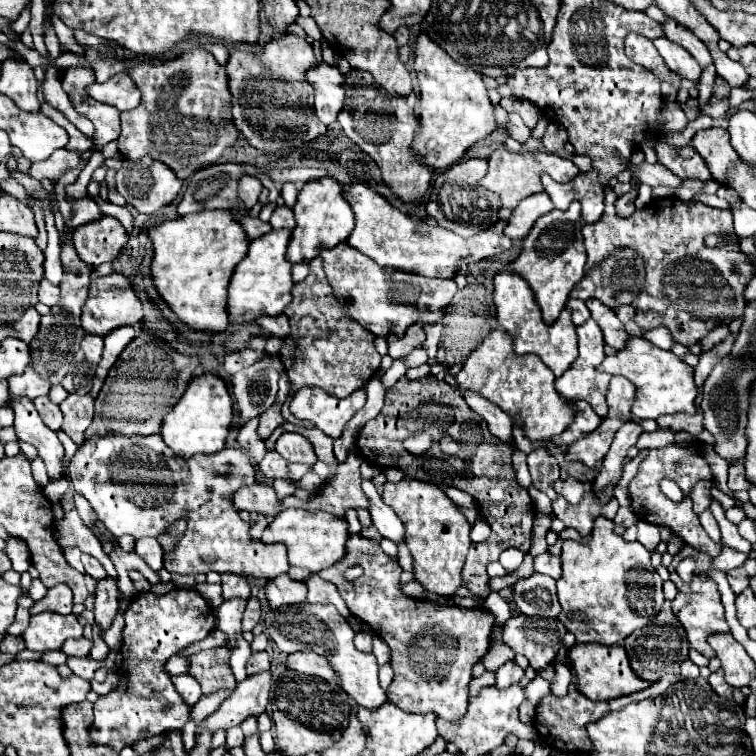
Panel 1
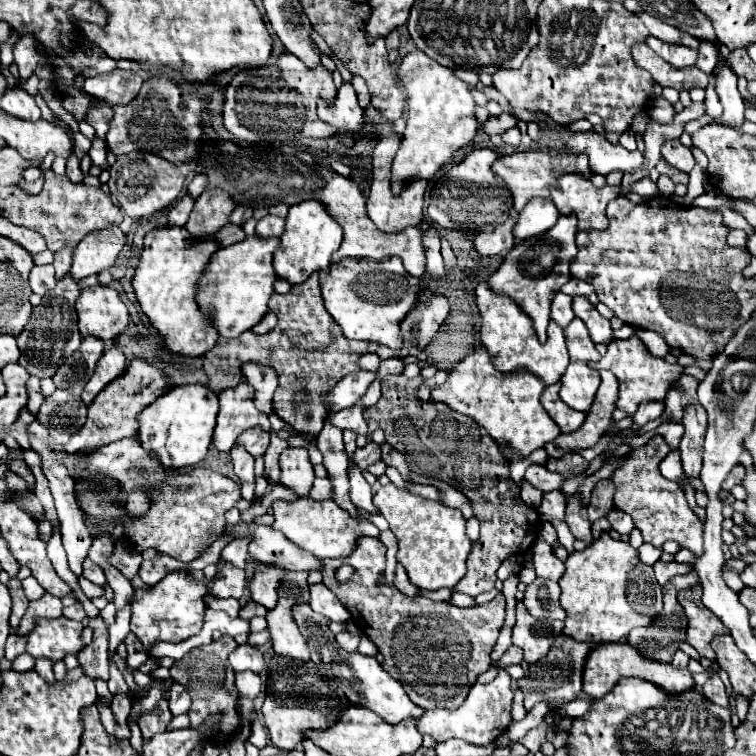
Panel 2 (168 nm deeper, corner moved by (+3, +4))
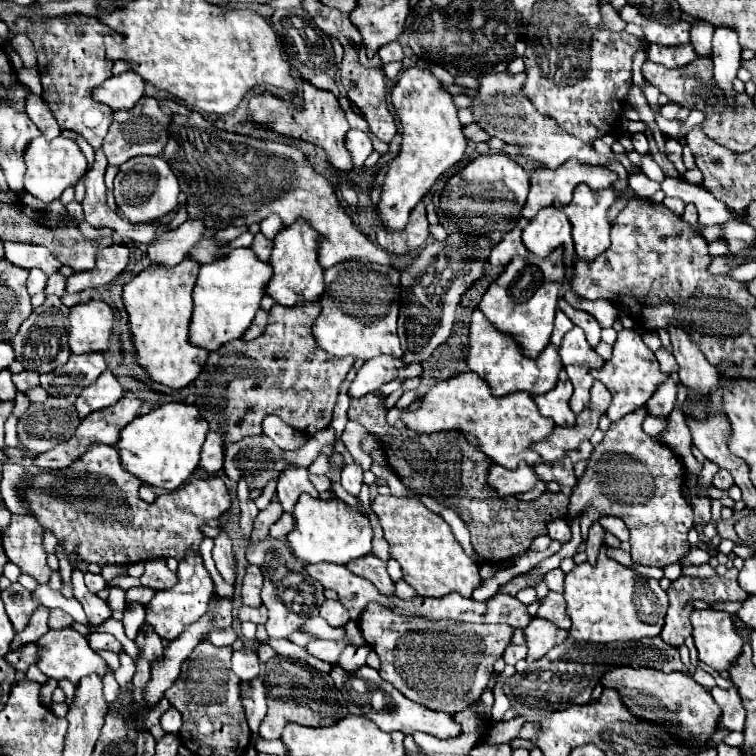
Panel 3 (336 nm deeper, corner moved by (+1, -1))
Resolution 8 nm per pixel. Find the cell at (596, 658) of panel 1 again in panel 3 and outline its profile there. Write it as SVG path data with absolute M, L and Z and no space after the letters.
M616 667L604 675L598 683L600 687L612 687L620 693L624 705L638 717L646 717L654 723L668 723L668 725L678 725L680 731L676 733L680 739L686 741L700 741L708 743L716 723L720 719L720 707L714 703L712 695L698 685L688 673L682 671L656 671L650 667Z

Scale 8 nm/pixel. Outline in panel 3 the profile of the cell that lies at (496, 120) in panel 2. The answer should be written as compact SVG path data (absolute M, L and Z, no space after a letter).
M476 123L466 125L466 127L464 127L464 133L466 133L466 137L472 139L472 141L488 141L488 139L490 139L490 135L488 135L482 127L478 127Z

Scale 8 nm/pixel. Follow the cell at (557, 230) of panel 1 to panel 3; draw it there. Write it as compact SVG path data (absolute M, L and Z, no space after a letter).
M556 247L544 259L528 255L522 271L520 271L520 257L516 257L512 259L512 263L508 263L508 267L504 267L504 273L494 283L490 283L478 307L494 323L498 331L510 335L524 349L528 357L536 359L540 351L550 343L552 321L564 283L566 283L566 267L564 267L564 251L560 247Z

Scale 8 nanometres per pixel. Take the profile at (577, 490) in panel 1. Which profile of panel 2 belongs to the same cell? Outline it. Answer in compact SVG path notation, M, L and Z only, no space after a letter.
M532 464L532 466L528 466L528 470L526 470L526 474L524 474L524 480L526 480L530 486L534 486L534 488L538 488L538 490L542 490L542 492L550 492L550 490L558 490L558 488L560 488L562 476L556 474L556 472L550 472L550 470L544 468L544 466Z

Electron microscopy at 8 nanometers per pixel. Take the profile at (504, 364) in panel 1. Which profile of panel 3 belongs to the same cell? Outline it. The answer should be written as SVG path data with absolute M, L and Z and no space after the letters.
M472 371L440 381L424 395L420 409L416 409L414 413L404 413L402 419L406 427L418 433L458 429L466 435L468 441L480 445L480 449L494 463L500 463L508 469L516 469L520 461L526 461L530 465L540 463L542 459L532 449L532 445L546 439L556 429L556 423L552 423L552 419L540 415L532 395L528 395L526 391L516 391L512 395L496 397L492 395L488 383L480 381L480 377L472 375Z

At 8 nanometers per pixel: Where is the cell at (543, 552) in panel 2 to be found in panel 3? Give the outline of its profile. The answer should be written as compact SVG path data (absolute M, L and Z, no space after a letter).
M552 569L544 575L544 583L548 585L550 591L556 591L556 593L562 593L564 589L564 571L562 569Z

